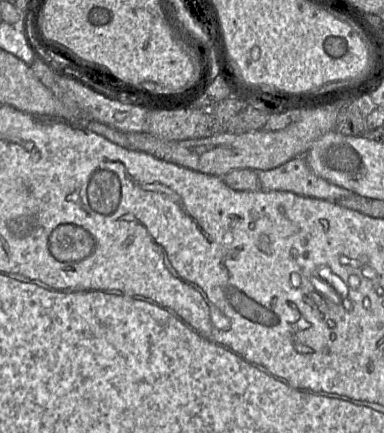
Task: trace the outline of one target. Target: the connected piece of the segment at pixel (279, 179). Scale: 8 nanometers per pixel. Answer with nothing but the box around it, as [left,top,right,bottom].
[254,157,354,200]

